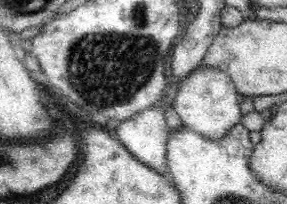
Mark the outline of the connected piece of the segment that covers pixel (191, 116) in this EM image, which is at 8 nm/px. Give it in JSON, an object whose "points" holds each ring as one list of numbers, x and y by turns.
{"points":[[202,64,181,80,172,105,183,124,210,140,224,138,241,118,238,91,231,78,220,69,203,68]]}

